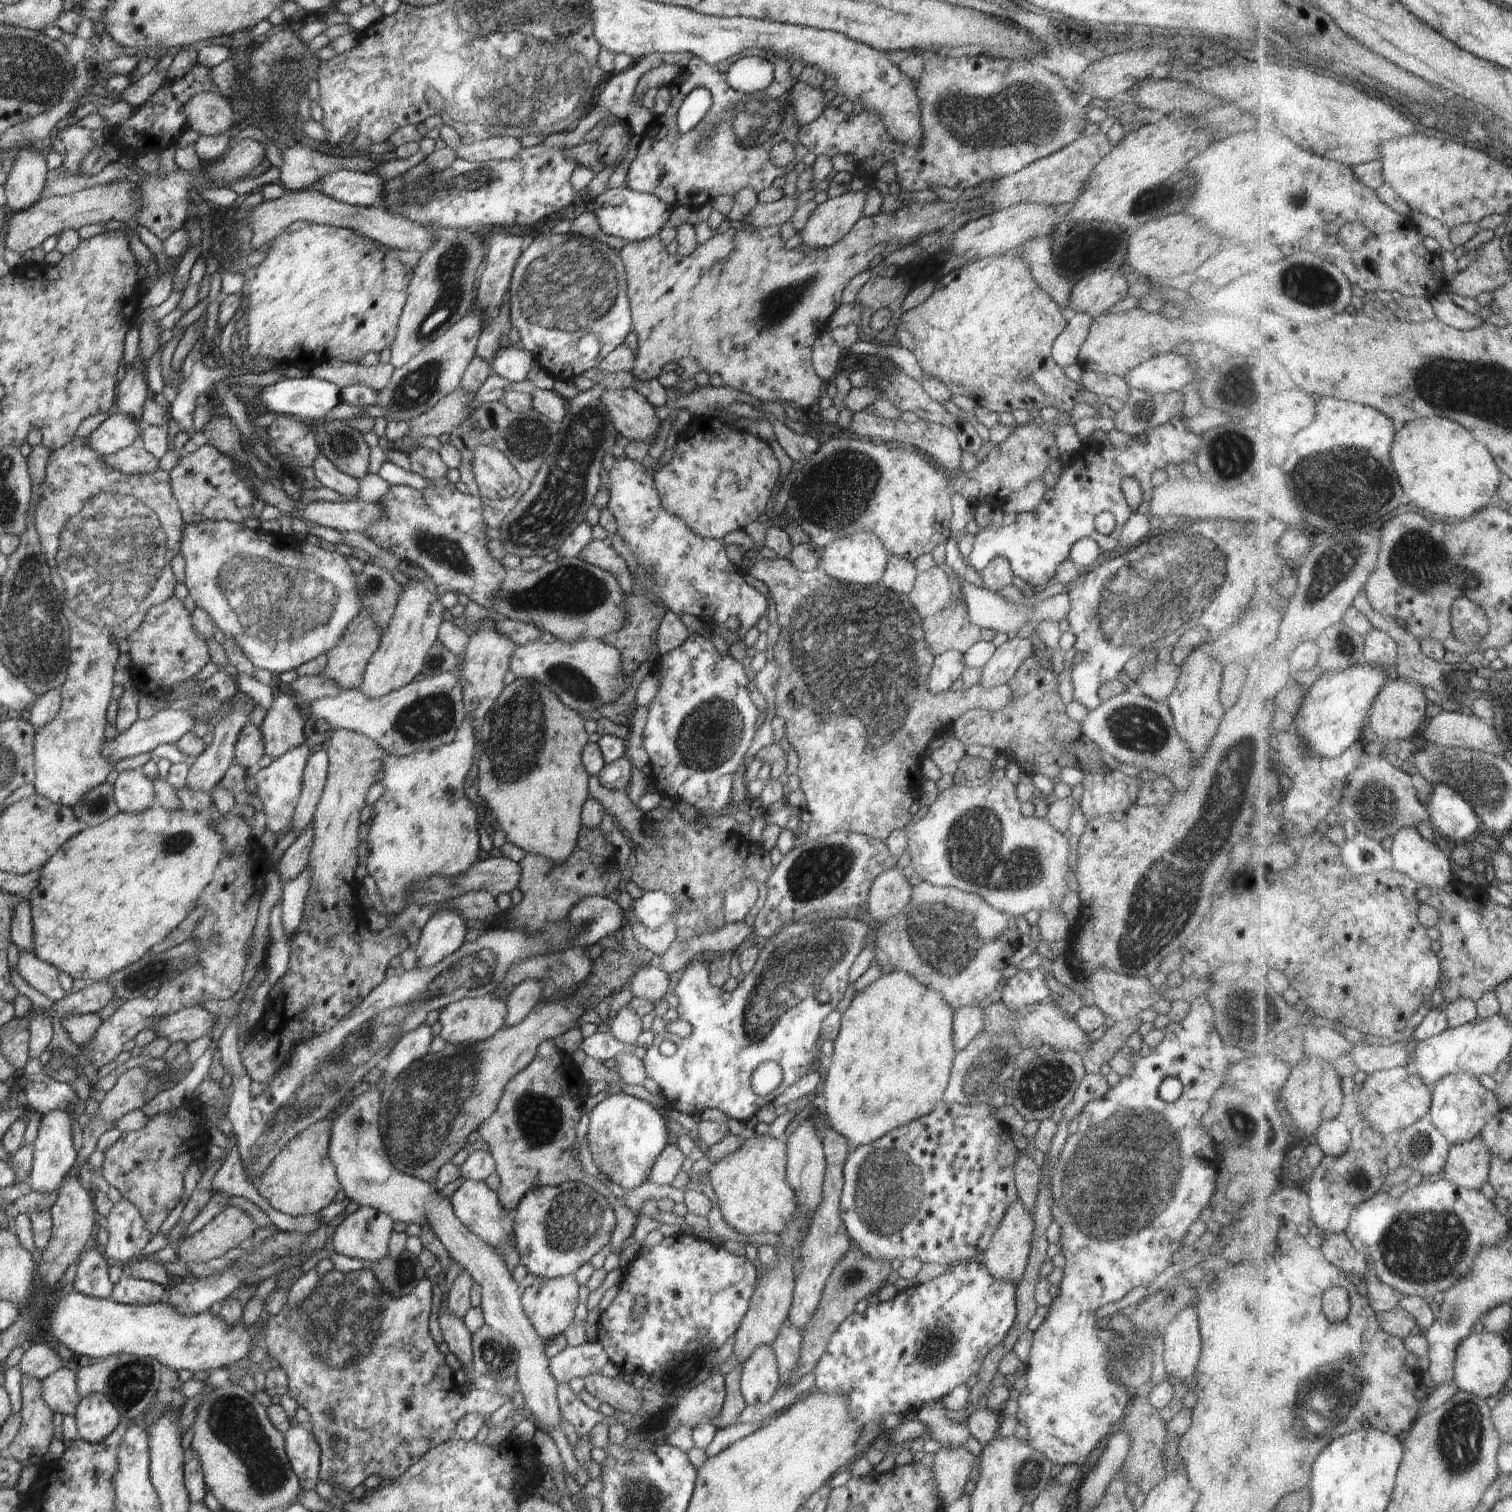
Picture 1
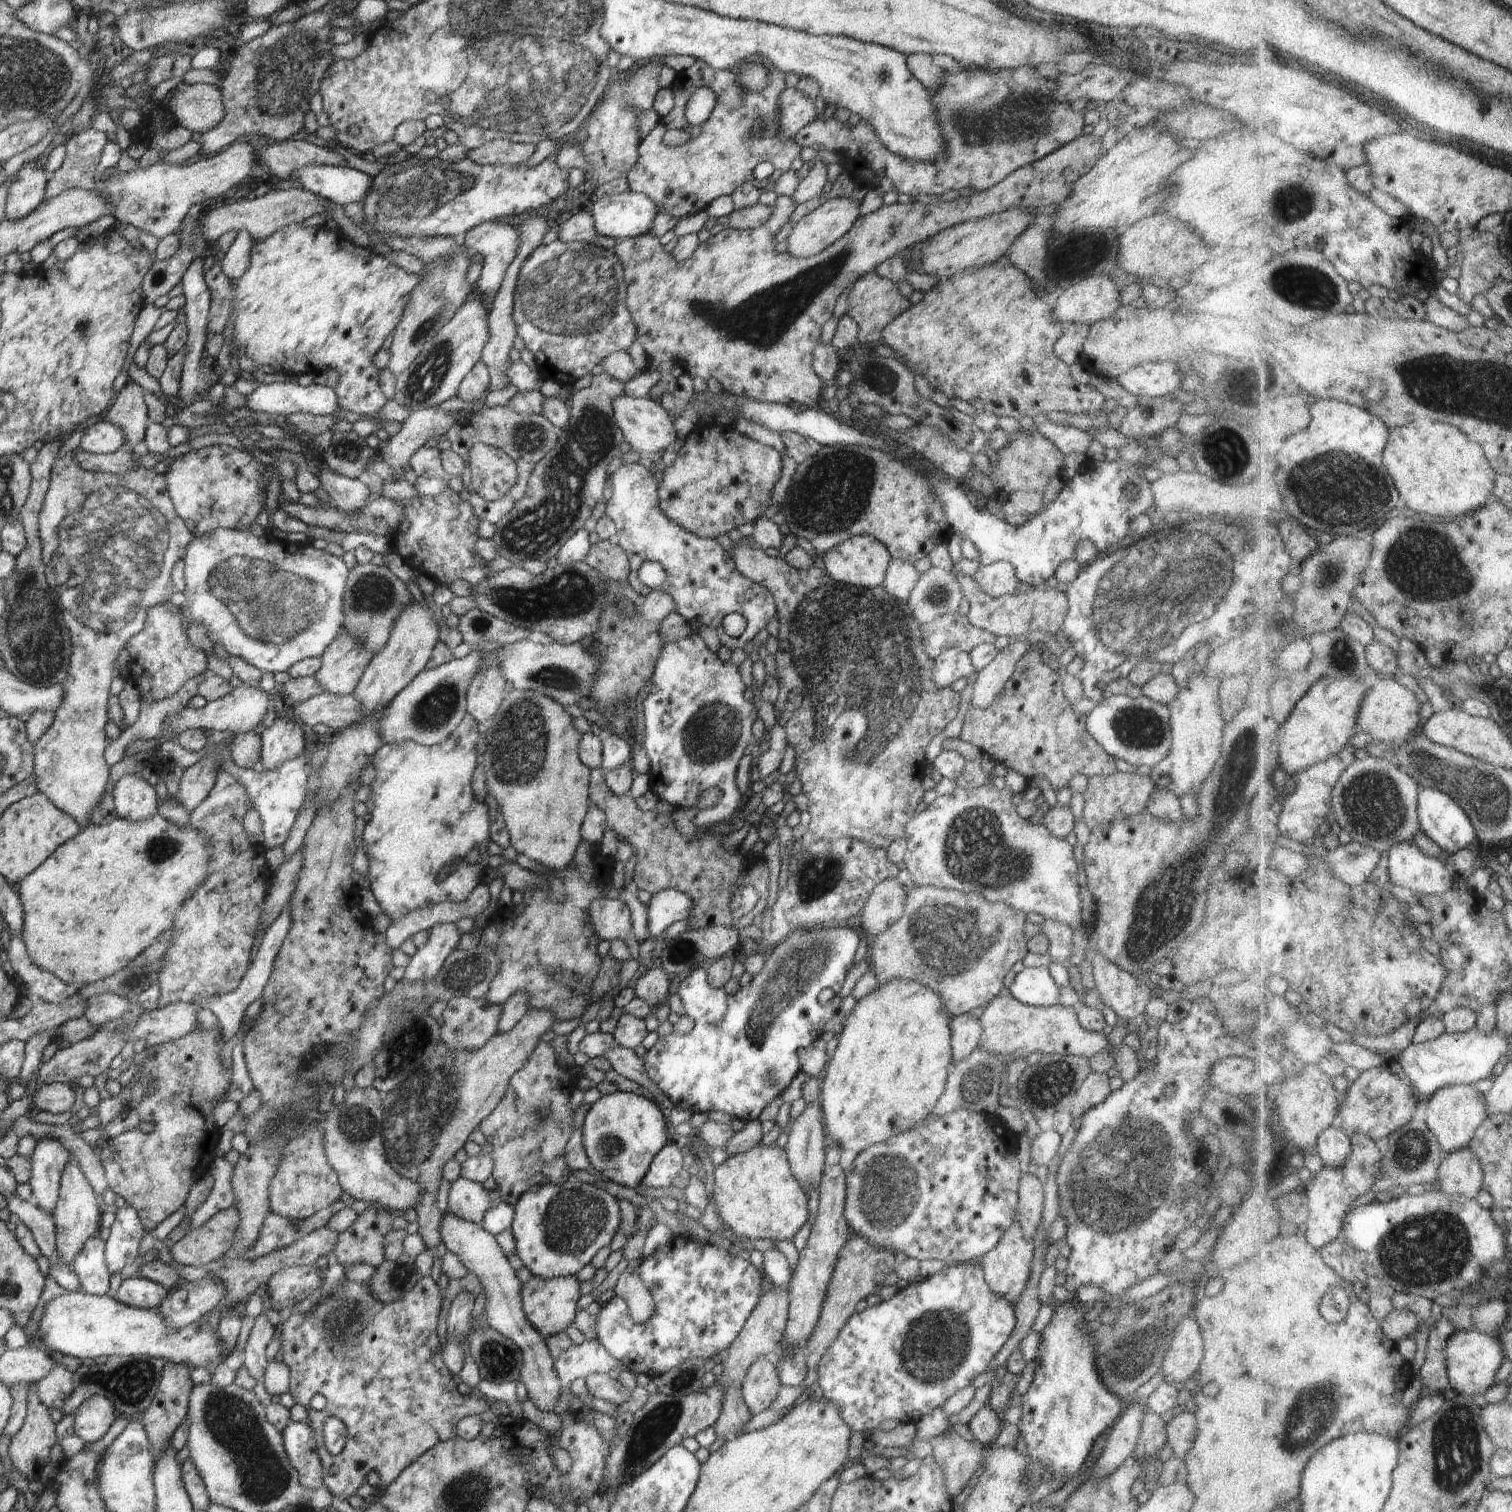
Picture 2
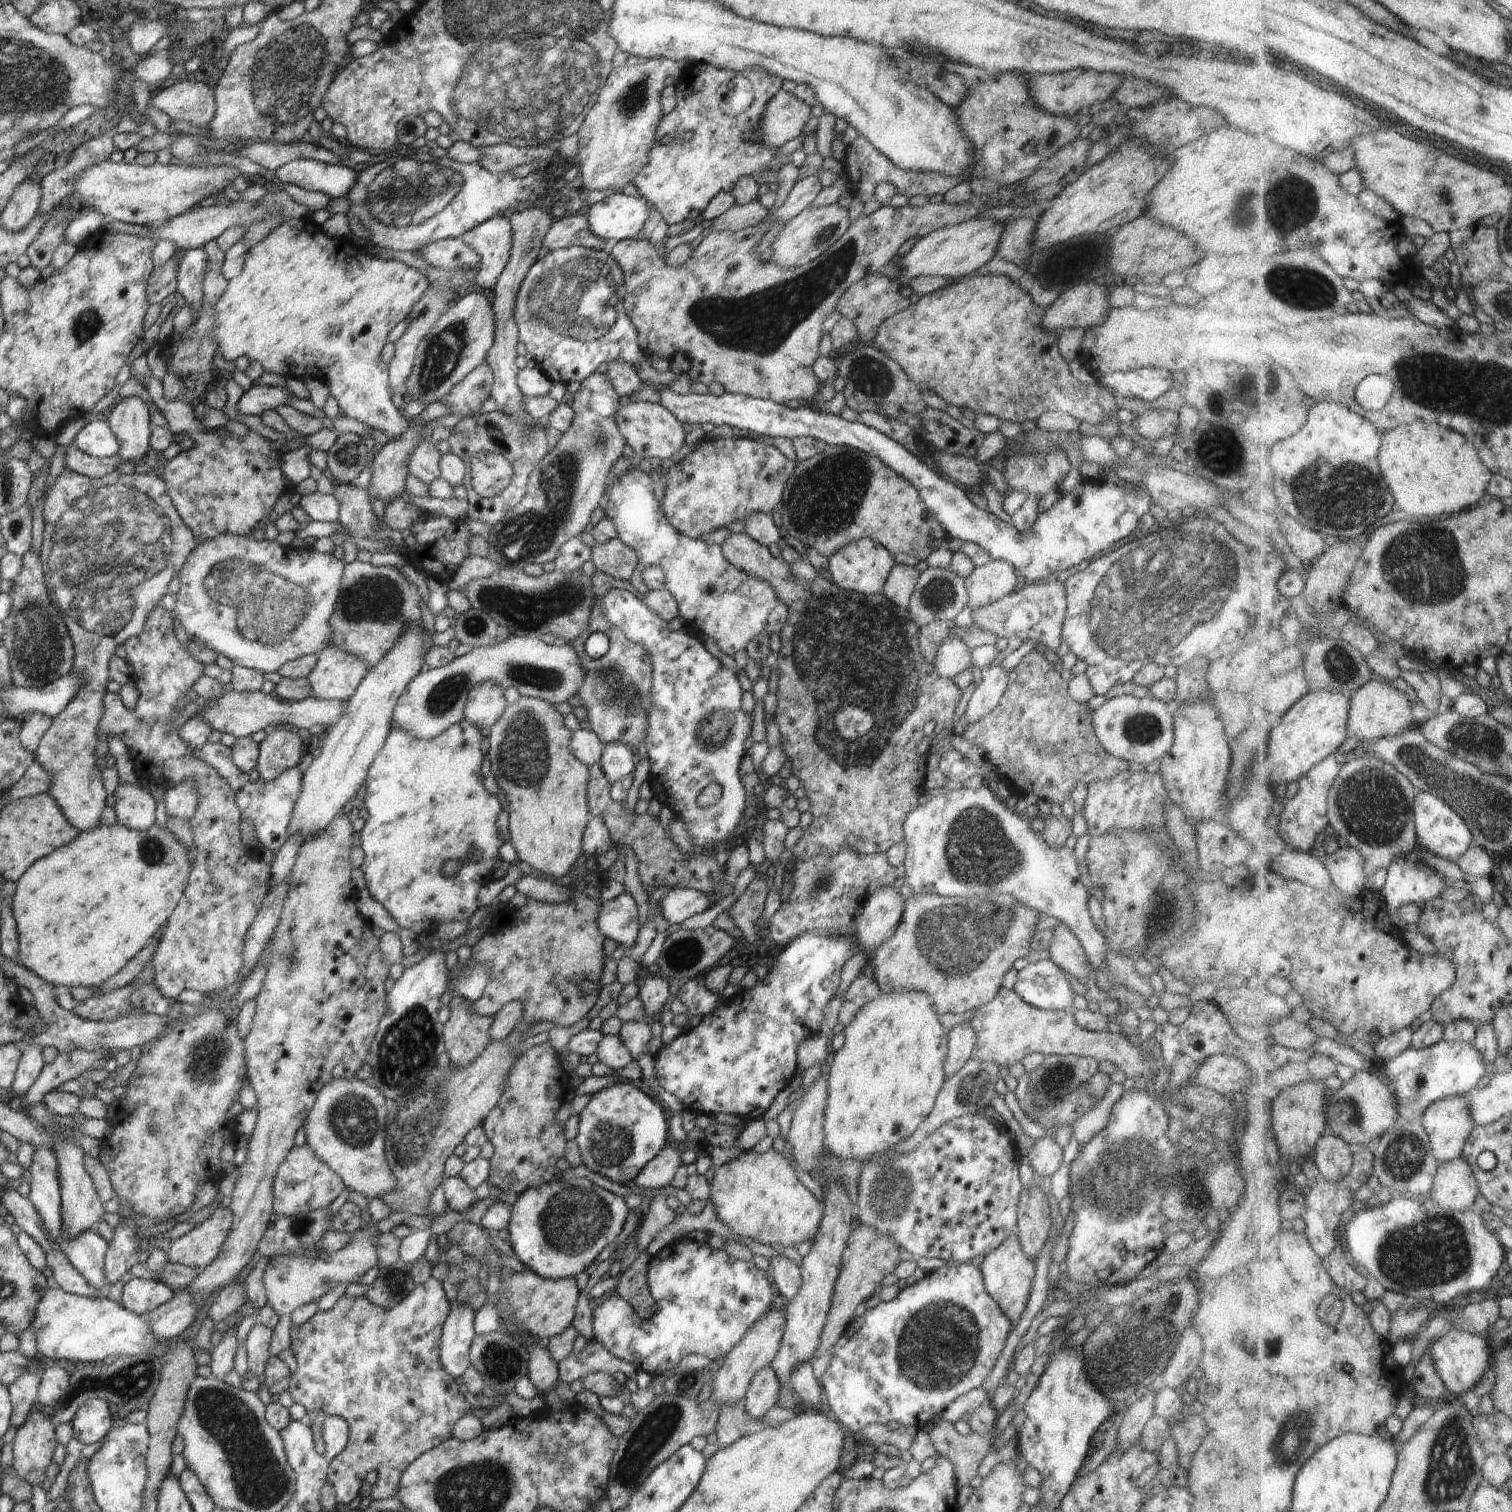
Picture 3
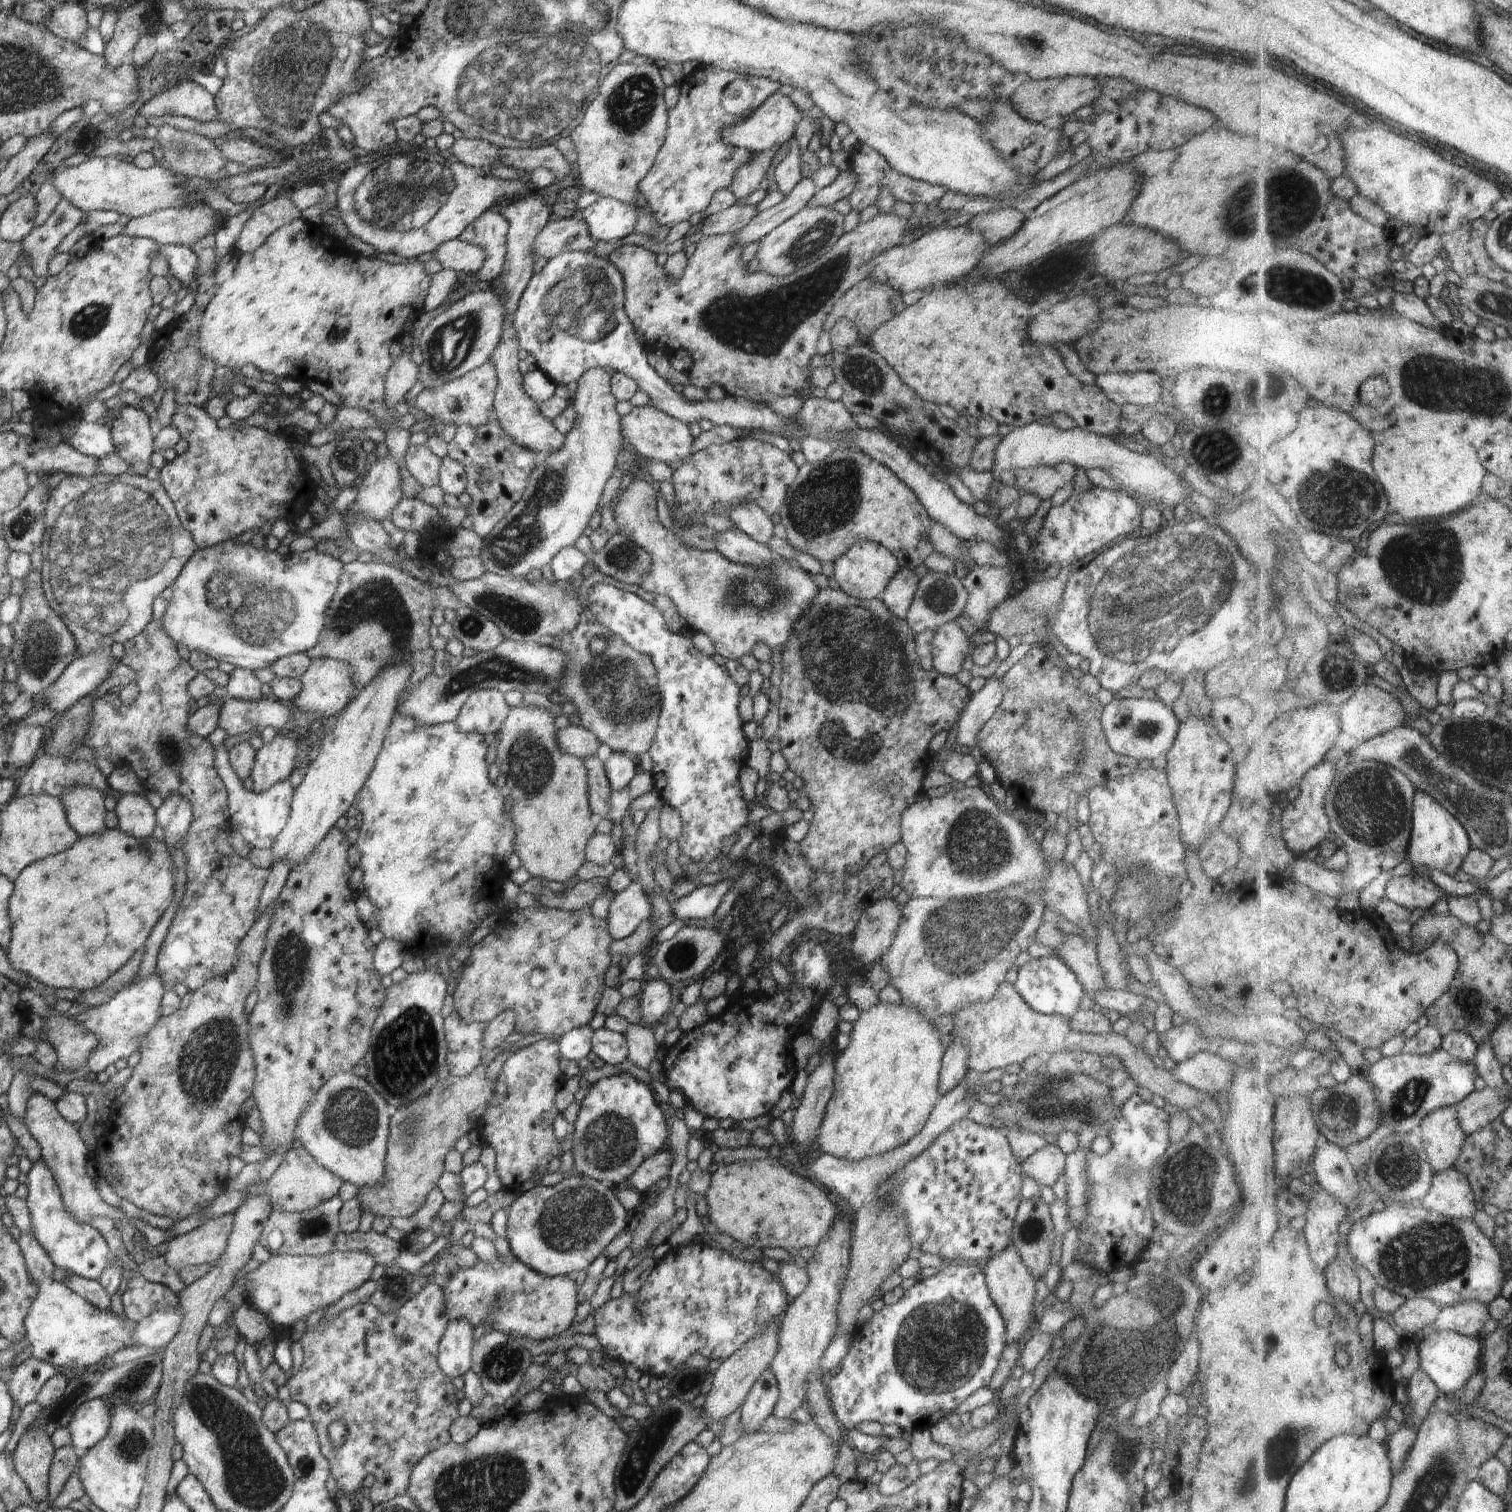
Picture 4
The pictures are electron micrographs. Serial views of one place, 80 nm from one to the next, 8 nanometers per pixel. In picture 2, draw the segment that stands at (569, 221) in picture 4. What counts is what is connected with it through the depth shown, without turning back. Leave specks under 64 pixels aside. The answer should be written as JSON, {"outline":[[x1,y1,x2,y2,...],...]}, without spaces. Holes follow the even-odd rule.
{"outline":[[582,210,568,218,560,225,557,239,563,243,592,243,596,246,611,250,618,240,602,236,596,232,594,221,589,210]]}

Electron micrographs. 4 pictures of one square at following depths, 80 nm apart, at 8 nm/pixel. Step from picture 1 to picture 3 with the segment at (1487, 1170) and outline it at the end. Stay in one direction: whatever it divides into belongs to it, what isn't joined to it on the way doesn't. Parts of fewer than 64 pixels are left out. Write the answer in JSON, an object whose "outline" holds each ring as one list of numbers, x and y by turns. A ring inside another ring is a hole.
{"outline":[[1464,1157,1441,1163,1431,1194,1444,1208,1467,1211,1475,1208,1481,1186,1473,1166]]}

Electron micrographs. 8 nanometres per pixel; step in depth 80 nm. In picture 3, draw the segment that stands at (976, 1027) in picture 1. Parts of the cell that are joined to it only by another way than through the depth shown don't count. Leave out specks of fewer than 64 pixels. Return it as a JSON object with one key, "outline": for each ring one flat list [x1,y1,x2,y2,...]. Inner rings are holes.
{"outline":[[959,1023,950,1030,947,1036,948,1052,944,1070,946,1079,960,1071,966,1061,972,1058,976,1037,976,1031,970,1023]]}

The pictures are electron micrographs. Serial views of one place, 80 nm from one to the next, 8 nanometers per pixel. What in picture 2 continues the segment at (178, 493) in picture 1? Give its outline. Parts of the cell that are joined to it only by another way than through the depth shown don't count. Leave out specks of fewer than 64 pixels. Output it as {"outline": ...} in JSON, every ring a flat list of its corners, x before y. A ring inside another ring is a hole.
{"outline":[[227,445,192,449,189,453,170,460,165,474,169,497,178,516,184,520,193,535,206,534,220,527,246,531,264,510,262,500,266,497,264,492,273,468,268,466,264,471,262,466,266,465,252,458,247,451]]}

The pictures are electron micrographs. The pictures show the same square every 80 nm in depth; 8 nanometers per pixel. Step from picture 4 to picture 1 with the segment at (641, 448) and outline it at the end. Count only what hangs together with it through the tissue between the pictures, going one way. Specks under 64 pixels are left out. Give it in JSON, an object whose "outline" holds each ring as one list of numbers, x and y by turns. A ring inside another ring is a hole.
{"outline":[[606,389,601,394,601,401,606,412,610,413,610,418,614,428,622,436,629,438,630,441,645,441,652,434,656,434,659,424,656,416,656,407,651,404,640,391,636,389]]}

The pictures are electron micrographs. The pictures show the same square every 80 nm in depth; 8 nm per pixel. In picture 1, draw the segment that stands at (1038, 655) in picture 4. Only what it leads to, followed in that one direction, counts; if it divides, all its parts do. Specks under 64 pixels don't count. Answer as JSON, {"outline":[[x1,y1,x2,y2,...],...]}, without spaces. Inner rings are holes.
{"outline":[[1034,656,1028,657,1016,671,1016,674,1007,682,1012,689,1011,701,1002,709,996,712,984,712,982,709,970,709,966,711,958,720,951,724,955,737,964,745,981,744,996,748,999,754,1016,760,1022,771,1030,774,1041,773,1044,776,1060,782,1061,770,1066,766,1084,770,1093,762,1105,764,1094,752,1096,744,1083,734,1081,723,1071,719,1065,713,1066,704,1058,693,1058,675,1052,671,1042,668]]}

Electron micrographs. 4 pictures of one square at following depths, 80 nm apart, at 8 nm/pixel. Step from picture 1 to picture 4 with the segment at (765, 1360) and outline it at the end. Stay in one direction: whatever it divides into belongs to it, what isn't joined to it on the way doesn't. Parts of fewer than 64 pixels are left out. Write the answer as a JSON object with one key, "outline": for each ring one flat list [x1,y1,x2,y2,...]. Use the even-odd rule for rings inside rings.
{"outline":[[766,1369,754,1381,740,1408,746,1433,755,1433,768,1416,772,1415,779,1397,779,1386,771,1369]]}

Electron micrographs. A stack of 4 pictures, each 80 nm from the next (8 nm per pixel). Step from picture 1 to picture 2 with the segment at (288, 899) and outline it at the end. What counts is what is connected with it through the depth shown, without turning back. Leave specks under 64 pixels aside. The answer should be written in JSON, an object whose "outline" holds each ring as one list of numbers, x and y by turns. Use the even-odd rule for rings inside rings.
{"outline":[[290,901,284,905,278,918,266,929,264,934,262,946,258,950,254,961,249,966,248,972,244,975,244,978,240,981,238,988,228,994,216,995,213,997,199,997,196,1004,201,1008,208,1008,210,1012,213,1012,218,1020,221,1028,221,1039,224,1043,228,1042,240,1028,244,1018,244,1011,256,998,259,997,261,988,267,985,267,979,271,975,273,970,273,962,277,957,277,952,282,946,284,939,287,937,288,931,291,929,291,904]]}

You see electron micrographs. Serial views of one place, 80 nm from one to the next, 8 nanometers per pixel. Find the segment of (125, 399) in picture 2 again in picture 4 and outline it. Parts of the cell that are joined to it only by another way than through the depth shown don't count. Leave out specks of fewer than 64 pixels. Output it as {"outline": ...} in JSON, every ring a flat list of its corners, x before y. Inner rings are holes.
{"outline":[[122,405,117,415,110,419,115,453,130,465,130,474,145,475,151,466,154,452,150,417,142,408]]}

